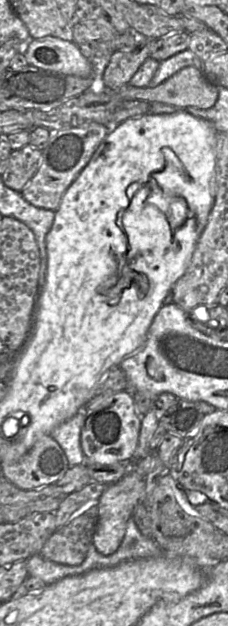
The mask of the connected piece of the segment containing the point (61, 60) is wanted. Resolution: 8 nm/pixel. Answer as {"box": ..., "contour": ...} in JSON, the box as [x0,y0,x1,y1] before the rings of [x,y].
{"box":[22,37,94,77],"contour":[[[59,37],[30,39],[22,48],[31,66],[78,77],[94,75],[93,65],[72,41]]]}

